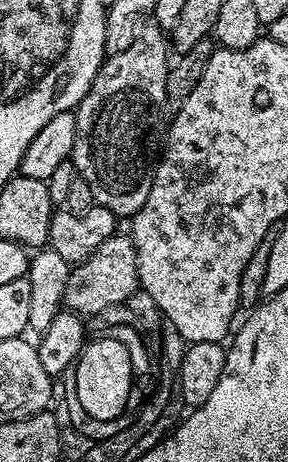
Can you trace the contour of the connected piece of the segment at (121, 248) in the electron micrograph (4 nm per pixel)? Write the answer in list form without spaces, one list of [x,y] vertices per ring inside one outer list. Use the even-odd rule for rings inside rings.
[[[117,235],[106,239],[100,247],[84,261],[72,265],[72,273],[66,283],[63,304],[71,312],[89,319],[114,304],[127,302],[138,293],[140,276],[136,262],[136,248],[131,236]]]

